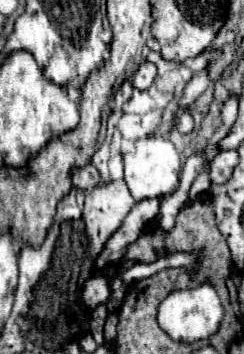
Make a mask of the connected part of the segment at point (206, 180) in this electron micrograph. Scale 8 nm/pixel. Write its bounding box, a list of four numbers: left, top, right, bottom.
[190,171,210,201]

